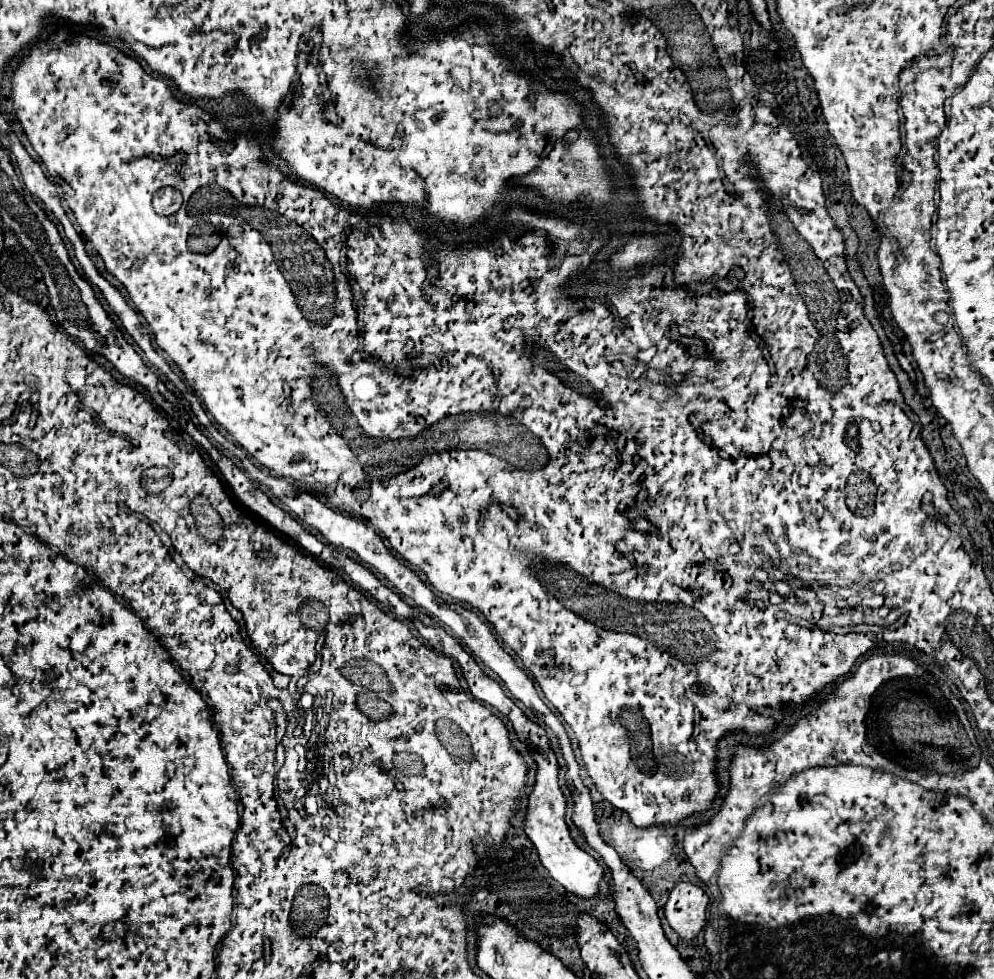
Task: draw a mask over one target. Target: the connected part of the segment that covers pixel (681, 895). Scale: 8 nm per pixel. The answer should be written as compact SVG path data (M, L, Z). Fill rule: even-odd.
M680 882L664 906L666 920L684 940L692 940L706 924L706 906L708 896L702 888Z

